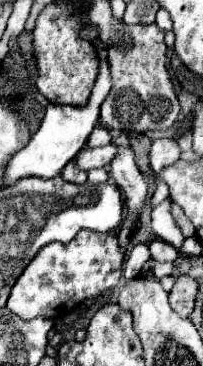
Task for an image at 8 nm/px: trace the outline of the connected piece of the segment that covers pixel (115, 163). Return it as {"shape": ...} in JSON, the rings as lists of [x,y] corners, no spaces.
{"shape":[[[116,146],[116,154],[110,160],[110,178],[124,192],[128,212],[140,216],[148,198],[148,184],[134,162],[130,146]]]}

